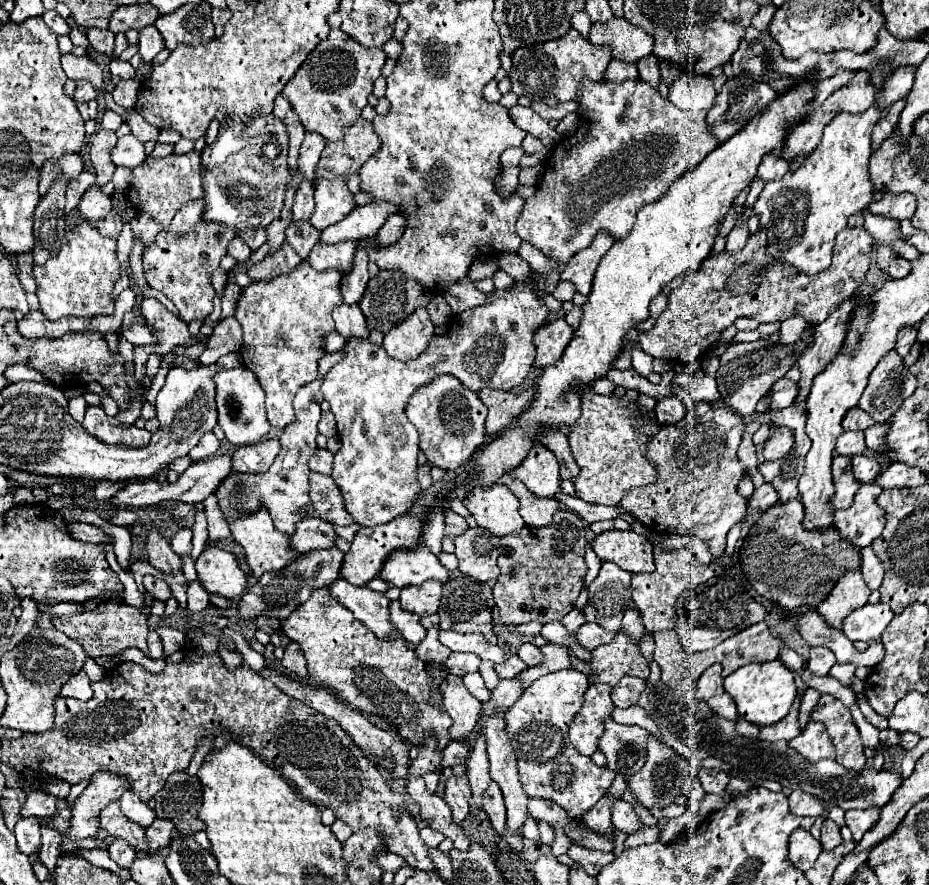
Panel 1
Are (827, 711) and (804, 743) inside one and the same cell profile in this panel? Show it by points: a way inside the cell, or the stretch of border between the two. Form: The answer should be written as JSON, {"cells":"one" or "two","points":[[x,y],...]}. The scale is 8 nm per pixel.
{"cells":"two","points":[[811,720],[821,721],[826,726],[829,736],[832,738],[833,744],[835,745],[835,759]]}

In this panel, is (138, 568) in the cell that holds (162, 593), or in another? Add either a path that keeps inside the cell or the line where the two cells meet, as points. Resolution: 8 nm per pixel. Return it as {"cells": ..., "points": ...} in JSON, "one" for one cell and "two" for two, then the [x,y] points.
{"cells":"two","points":[[147,594],[146,588],[142,584],[144,577],[146,575],[154,575],[155,577],[160,577],[161,579],[164,579]]}

